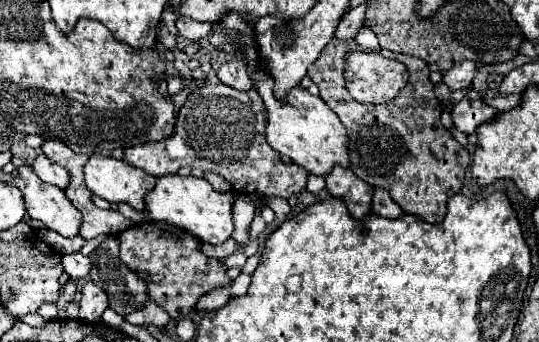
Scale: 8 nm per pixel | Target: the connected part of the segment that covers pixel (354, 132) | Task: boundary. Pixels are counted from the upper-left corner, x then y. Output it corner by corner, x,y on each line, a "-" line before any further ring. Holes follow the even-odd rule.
333,37
307,73
319,87
319,97
337,113
349,133
351,171
371,187
389,191
393,201
405,213
417,215
427,223
441,223
447,213
447,199
463,187
471,155
449,131
445,135
445,127
439,121
441,105
433,93
433,83
429,81
429,67
417,57
379,49
381,55
409,69
409,81
389,105
383,105
381,109
365,109
365,105
351,99
343,83
345,55
357,49
359,45
353,39
339,41
-
333,55
341,57
341,61
333,61

